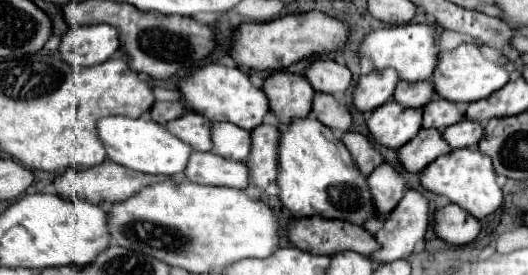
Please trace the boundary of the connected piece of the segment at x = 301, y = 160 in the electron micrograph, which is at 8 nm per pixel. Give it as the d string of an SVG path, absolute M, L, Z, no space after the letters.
M296 119L290 127L284 127L278 155L280 167L276 183L280 187L280 201L294 215L320 215L324 219L342 219L360 227L368 219L378 217L366 177L354 167L354 159L344 143L336 139L326 125L318 123L318 119Z

